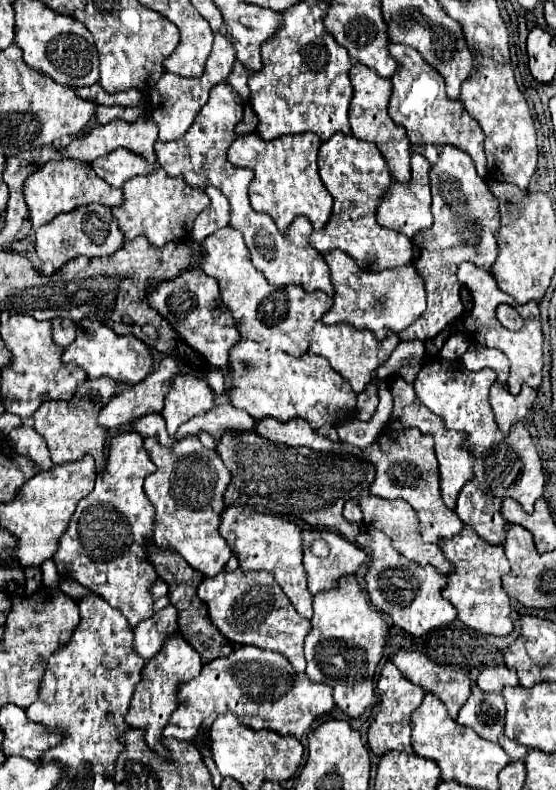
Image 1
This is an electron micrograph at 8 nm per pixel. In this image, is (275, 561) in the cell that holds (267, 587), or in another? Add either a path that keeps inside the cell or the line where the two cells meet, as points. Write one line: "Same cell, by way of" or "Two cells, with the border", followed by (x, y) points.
Two cells, with the border (239, 568), (246, 573), (250, 571), (270, 572), (278, 582), (278, 585), (284, 590), (290, 603), (298, 610), (298, 613), (303, 618), (310, 620)

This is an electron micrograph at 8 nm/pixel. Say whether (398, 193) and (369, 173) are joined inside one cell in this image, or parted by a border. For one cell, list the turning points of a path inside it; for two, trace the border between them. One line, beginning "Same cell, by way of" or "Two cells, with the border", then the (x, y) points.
Two cells, with the border (393, 180), (392, 185), (382, 195), (378, 203), (377, 220), (382, 227), (403, 232), (404, 235), (407, 235), (412, 240)

